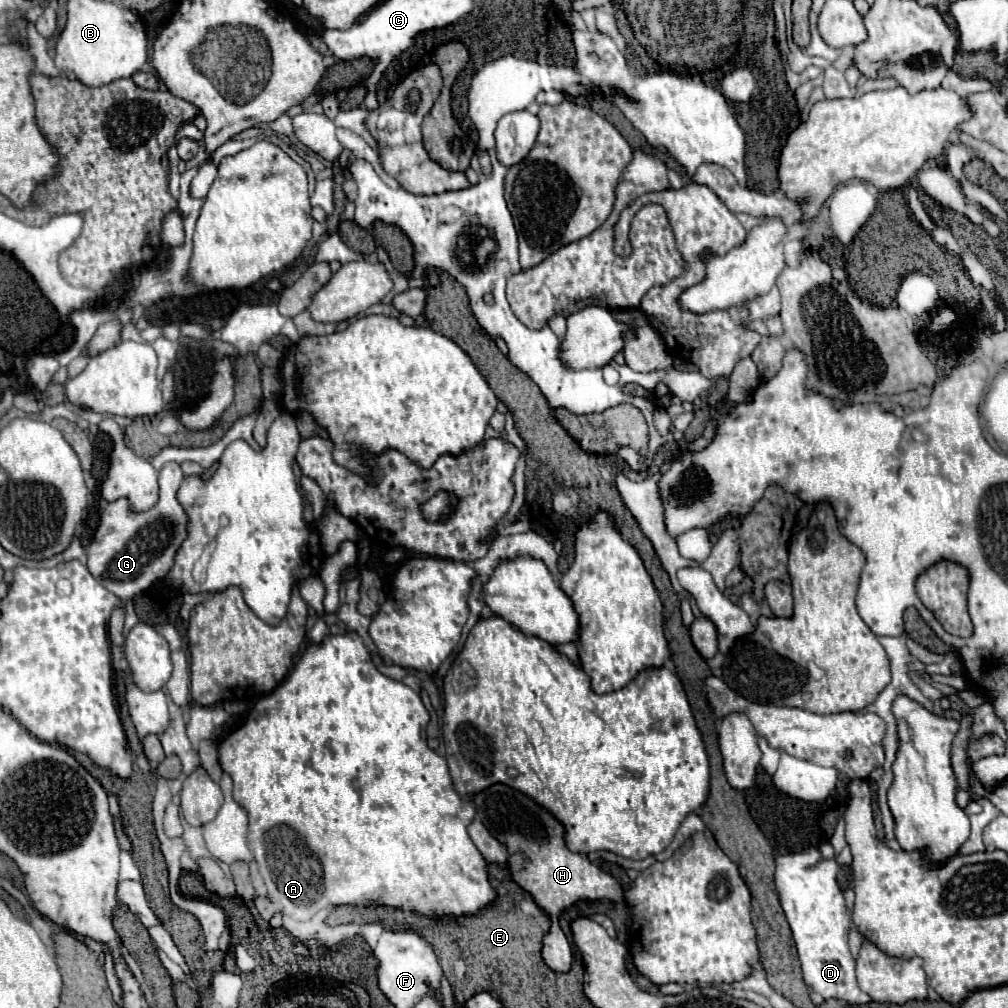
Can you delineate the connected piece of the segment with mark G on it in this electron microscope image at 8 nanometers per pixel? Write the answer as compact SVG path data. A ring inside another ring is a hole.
M252 412L252 414L236 420L234 426L216 444L210 444L206 448L174 448L174 446L170 446L170 448L164 448L158 456L154 456L150 462L156 470L160 470L168 462L160 470L160 500L154 508L150 508L146 512L132 512L128 508L126 498L104 504L94 538L86 546L86 556L88 556L86 566L98 584L102 584L106 590L116 594L118 598L130 600L136 594L146 592L148 588L152 588L152 584L156 580L166 576L166 572L170 570L170 566L174 562L176 550L180 548L180 544L186 538L186 520L188 518L186 518L184 508L176 500L176 492L184 478L180 462L192 460L192 462L198 462L202 468L210 468L214 462L220 460L224 448L238 438L246 440L254 450L260 450L260 446L252 438L256 416L258 414Z

